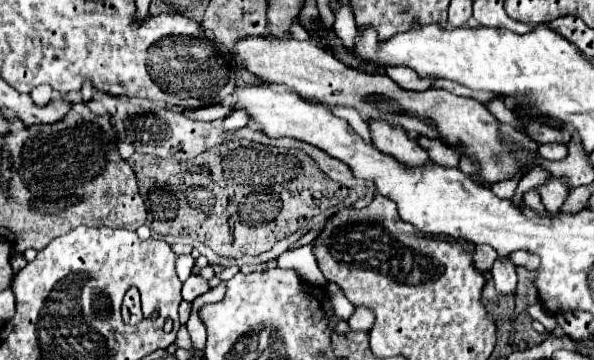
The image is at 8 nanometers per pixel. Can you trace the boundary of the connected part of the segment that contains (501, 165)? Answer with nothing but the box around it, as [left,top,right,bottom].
[236,37,534,183]

